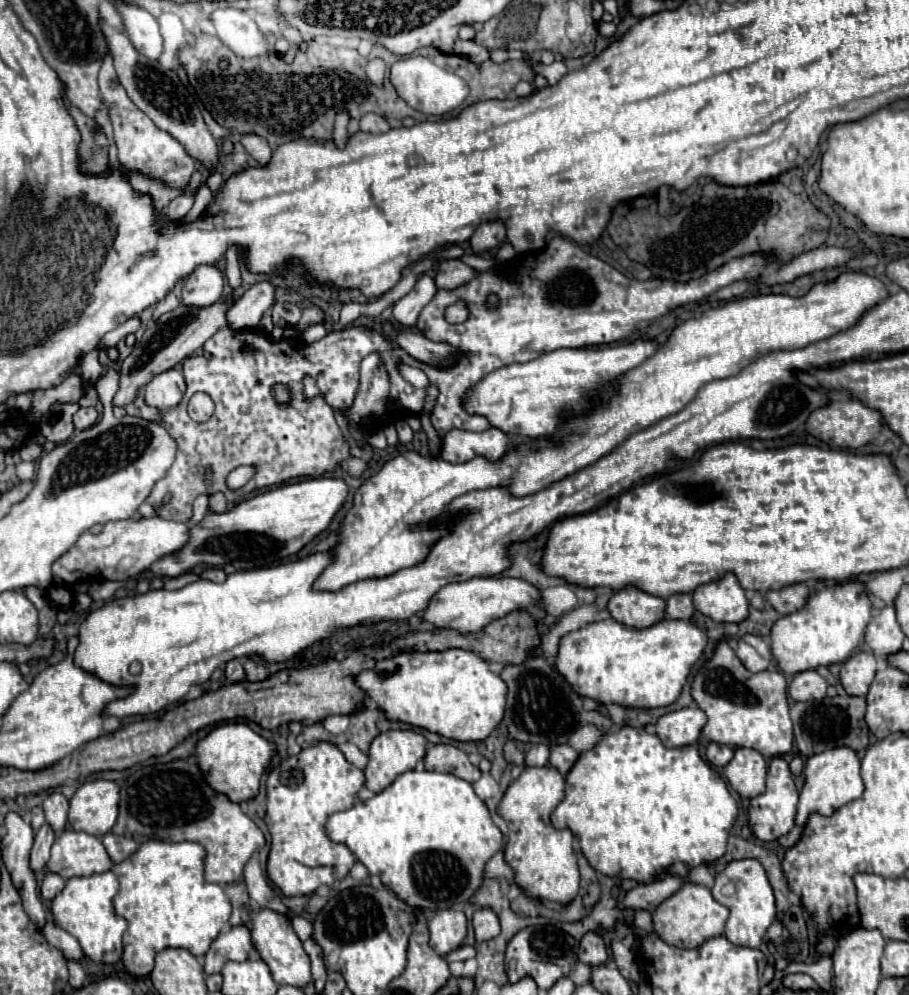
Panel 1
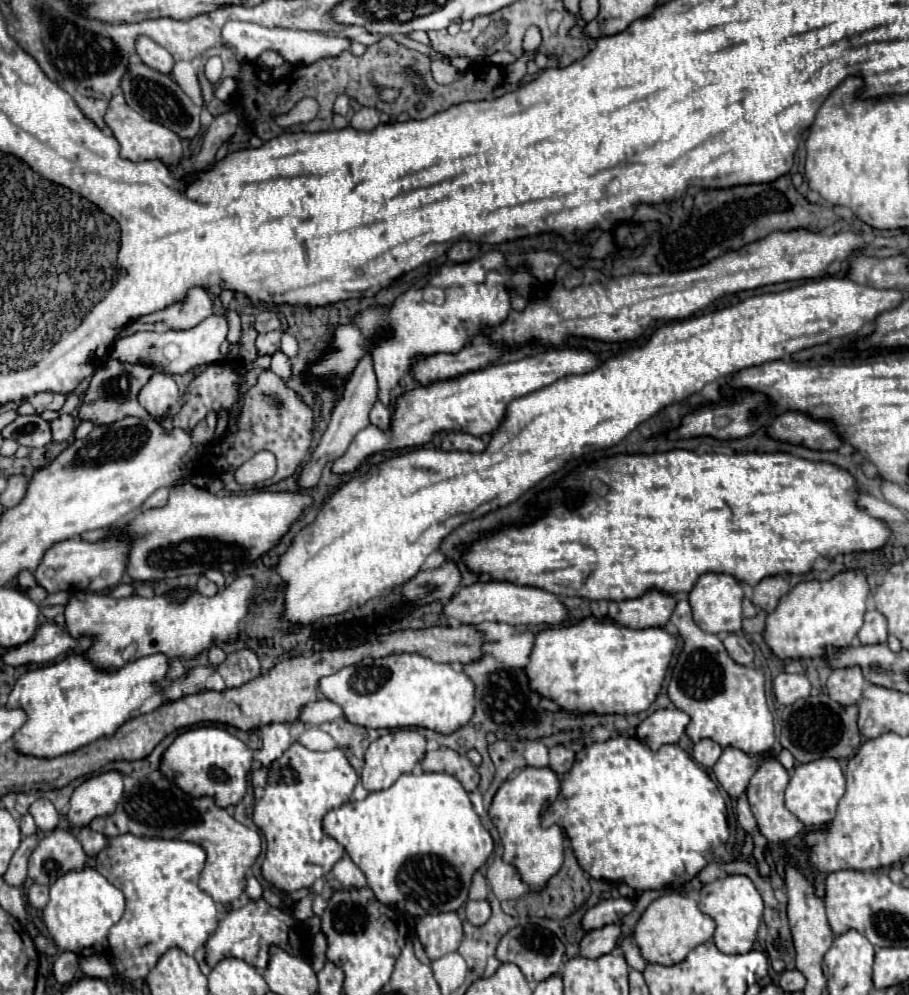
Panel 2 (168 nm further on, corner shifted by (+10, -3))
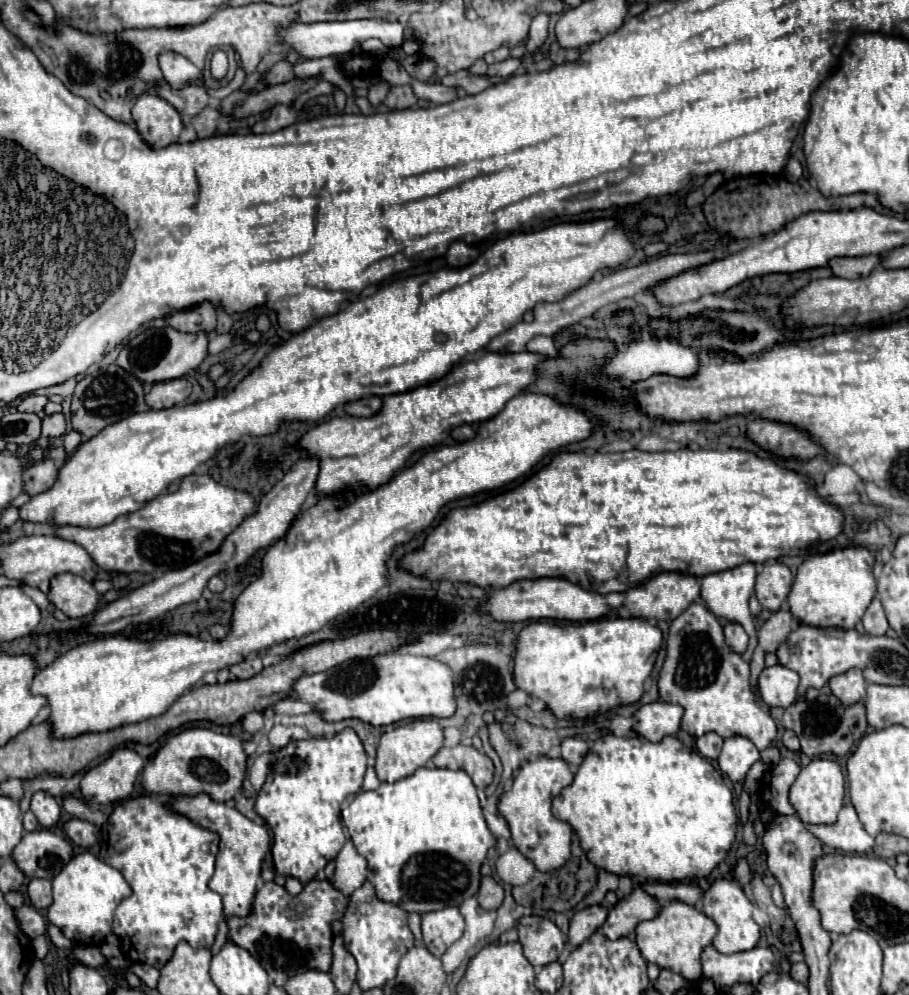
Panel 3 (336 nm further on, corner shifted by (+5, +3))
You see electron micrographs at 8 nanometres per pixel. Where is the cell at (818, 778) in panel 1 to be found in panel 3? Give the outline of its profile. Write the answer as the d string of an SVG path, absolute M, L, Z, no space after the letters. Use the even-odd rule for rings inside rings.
M814 758L800 770L794 786L790 788L790 802L796 810L796 816L804 824L834 824L842 808L842 800L844 800L844 774L840 766L830 758Z

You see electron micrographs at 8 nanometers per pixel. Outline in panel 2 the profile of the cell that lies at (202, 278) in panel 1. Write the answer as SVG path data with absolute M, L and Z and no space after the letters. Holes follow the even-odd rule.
M195 286L191 288L183 300L155 312L137 318L137 322L165 322L171 330L189 330L197 326L201 320L213 314L213 304L211 304L211 294L209 290Z

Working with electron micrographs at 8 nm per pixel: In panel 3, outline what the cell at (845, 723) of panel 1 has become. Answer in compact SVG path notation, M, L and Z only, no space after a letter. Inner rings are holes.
M820 694L816 700L808 702L808 700L800 700L796 704L792 704L790 708L784 710L784 718L782 718L784 728L794 730L800 738L800 750L808 756L808 758L816 758L816 756L846 756L852 752L852 746L856 744L856 740L860 740L866 734L866 708L862 702L852 704L852 706L844 706L834 694Z

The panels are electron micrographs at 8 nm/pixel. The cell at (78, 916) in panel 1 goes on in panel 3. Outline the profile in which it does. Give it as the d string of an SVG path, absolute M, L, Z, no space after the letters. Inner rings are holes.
M80 852L72 856L72 860L62 868L58 876L52 878L52 894L54 902L48 908L48 922L58 926L66 938L74 944L92 944L100 946L106 936L112 932L114 910L132 892L126 880L112 866L104 864L90 852Z

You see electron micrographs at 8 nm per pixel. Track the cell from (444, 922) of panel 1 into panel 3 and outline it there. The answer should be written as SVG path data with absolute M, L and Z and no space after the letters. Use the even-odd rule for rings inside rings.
M444 908L422 916L422 938L424 946L434 954L442 956L464 934L464 918L458 908Z

